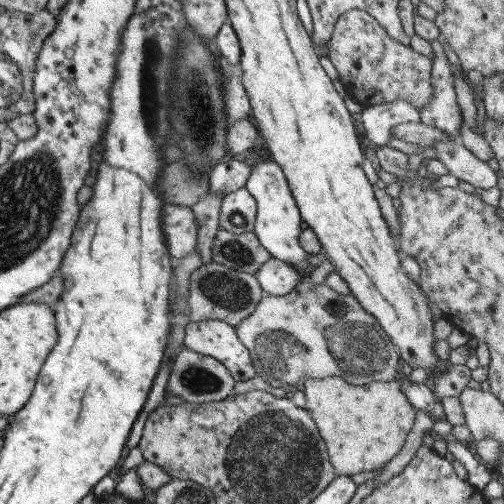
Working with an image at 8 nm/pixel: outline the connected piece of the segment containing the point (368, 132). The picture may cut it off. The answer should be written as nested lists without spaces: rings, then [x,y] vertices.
[[[391,101],[363,107],[360,114],[365,138],[377,149],[394,138],[392,129],[398,124],[420,122],[419,113],[405,101]]]

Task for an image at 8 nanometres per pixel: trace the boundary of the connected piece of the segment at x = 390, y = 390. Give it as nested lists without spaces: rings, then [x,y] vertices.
[[[342,378],[307,379],[302,384],[302,392],[305,398],[304,409],[311,415],[337,475],[354,478],[359,472],[373,472],[382,468],[399,452],[407,433],[414,426],[417,410],[411,406],[396,379],[388,383],[373,381],[369,385],[352,385]]]

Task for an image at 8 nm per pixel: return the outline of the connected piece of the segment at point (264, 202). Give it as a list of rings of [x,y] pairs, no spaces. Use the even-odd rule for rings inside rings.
[[[258,160],[250,168],[244,187],[256,202],[256,217],[252,231],[255,233],[258,243],[273,258],[282,260],[285,264],[293,265],[298,273],[302,274],[302,278],[308,280],[313,269],[310,268],[306,260],[306,252],[298,243],[302,220],[283,176],[283,171],[273,160]]]

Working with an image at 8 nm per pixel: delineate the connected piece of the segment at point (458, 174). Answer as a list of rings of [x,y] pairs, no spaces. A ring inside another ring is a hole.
[[[435,142],[437,160],[444,164],[449,174],[457,180],[463,180],[474,188],[487,190],[496,186],[496,174],[485,161],[477,159],[467,148],[457,142]]]

